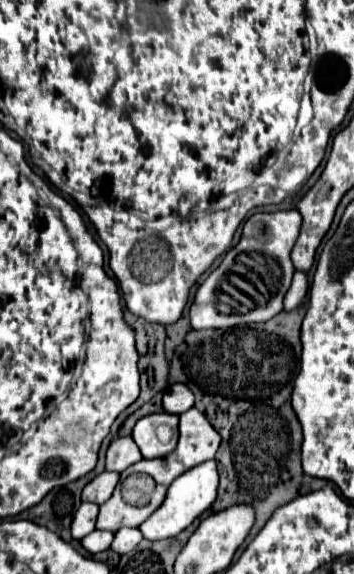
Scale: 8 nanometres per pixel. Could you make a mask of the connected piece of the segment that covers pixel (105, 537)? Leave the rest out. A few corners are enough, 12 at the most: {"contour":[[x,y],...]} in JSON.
{"contour":[[93,530],[81,540],[91,554],[107,550],[113,542],[113,532]]}

